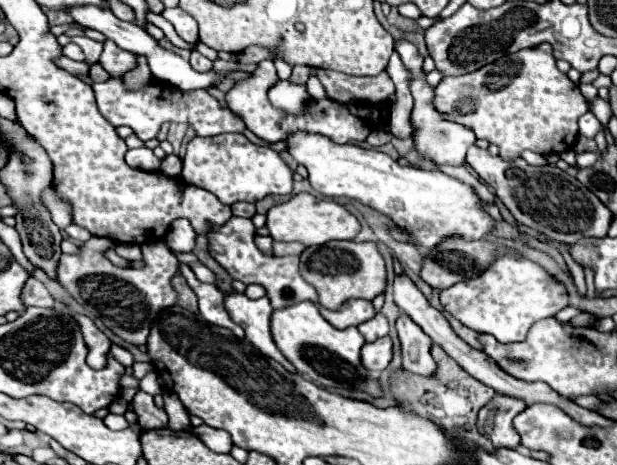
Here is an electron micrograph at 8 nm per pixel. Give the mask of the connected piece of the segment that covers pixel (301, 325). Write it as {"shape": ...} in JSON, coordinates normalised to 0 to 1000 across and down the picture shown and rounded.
{"shape":[[[496,647],[496,652],[476,652],[473,660],[460,660],[457,669],[441,669],[438,708],[447,746],[496,815],[561,854],[571,854],[577,841],[596,841],[606,854],[616,849],[613,819],[600,811],[583,781],[583,746],[590,742],[590,725],[577,703],[561,703],[561,708],[538,703],[519,677],[515,656]]]}

